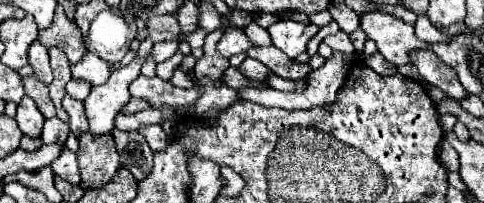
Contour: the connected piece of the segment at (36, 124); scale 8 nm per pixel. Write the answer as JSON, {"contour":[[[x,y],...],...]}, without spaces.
{"contour":[[[24,97],[18,103],[18,113],[16,113],[16,121],[20,131],[26,137],[40,137],[42,135],[42,125],[44,125],[44,117],[40,115],[36,103],[30,97]]]}

